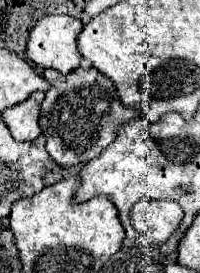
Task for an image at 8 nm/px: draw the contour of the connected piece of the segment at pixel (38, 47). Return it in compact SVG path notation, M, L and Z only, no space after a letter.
M44 16L30 32L26 54L40 68L56 68L68 74L80 66L78 34L84 24L74 16Z

